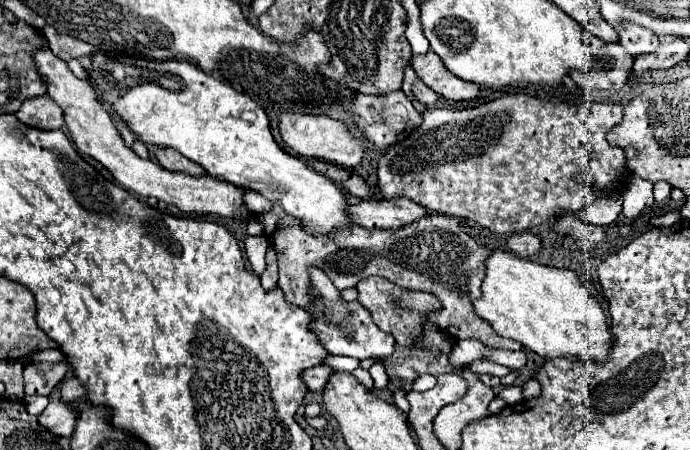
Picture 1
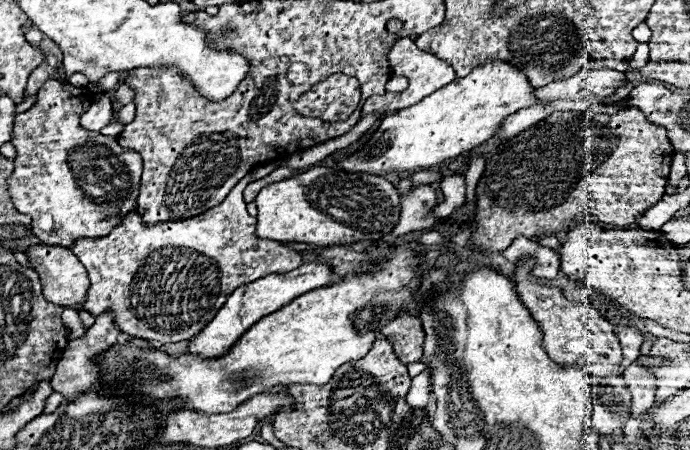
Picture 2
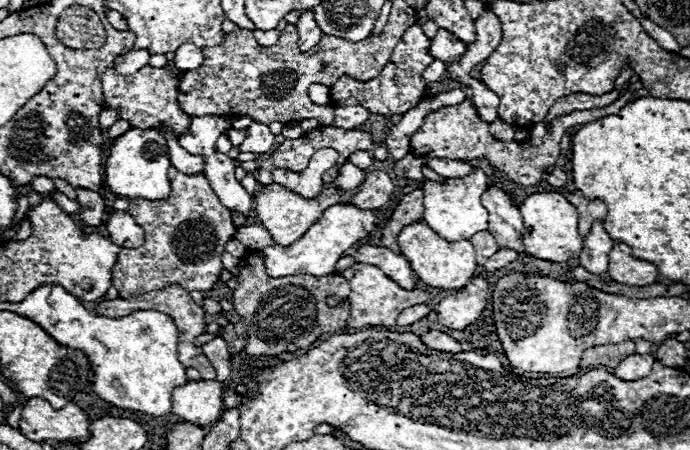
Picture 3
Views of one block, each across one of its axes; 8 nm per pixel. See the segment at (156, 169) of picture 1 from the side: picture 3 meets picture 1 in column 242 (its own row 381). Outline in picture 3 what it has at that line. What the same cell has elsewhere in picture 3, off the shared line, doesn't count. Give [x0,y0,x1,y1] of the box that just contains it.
[172,380,222,426]

